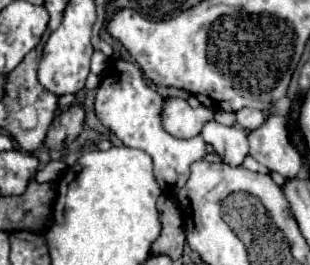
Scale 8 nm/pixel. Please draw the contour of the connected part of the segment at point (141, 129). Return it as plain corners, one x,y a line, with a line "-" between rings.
112,59
110,69
102,75
102,83
96,91
96,117
104,127
108,127
124,145
146,151
154,161
154,177
164,195
176,195
190,175
190,165
206,155
206,143
200,135
192,139
176,139
164,131
160,107
164,107
164,97
150,89
142,77
136,63
126,59

